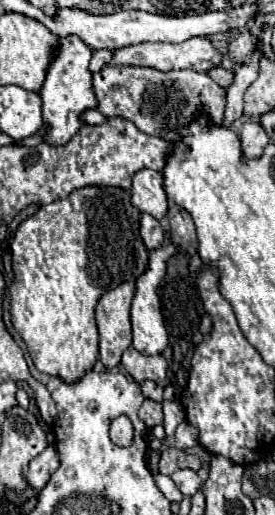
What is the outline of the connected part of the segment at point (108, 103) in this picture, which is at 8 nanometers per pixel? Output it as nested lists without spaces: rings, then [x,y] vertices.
[[[107,65],[99,73],[93,73],[93,93],[97,97],[97,109],[105,117],[129,119],[137,129],[161,139],[175,139],[177,131],[185,127],[199,111],[205,111],[215,125],[223,123],[227,105],[227,93],[207,73],[181,69],[181,71],[157,71],[145,67],[113,67]]]

